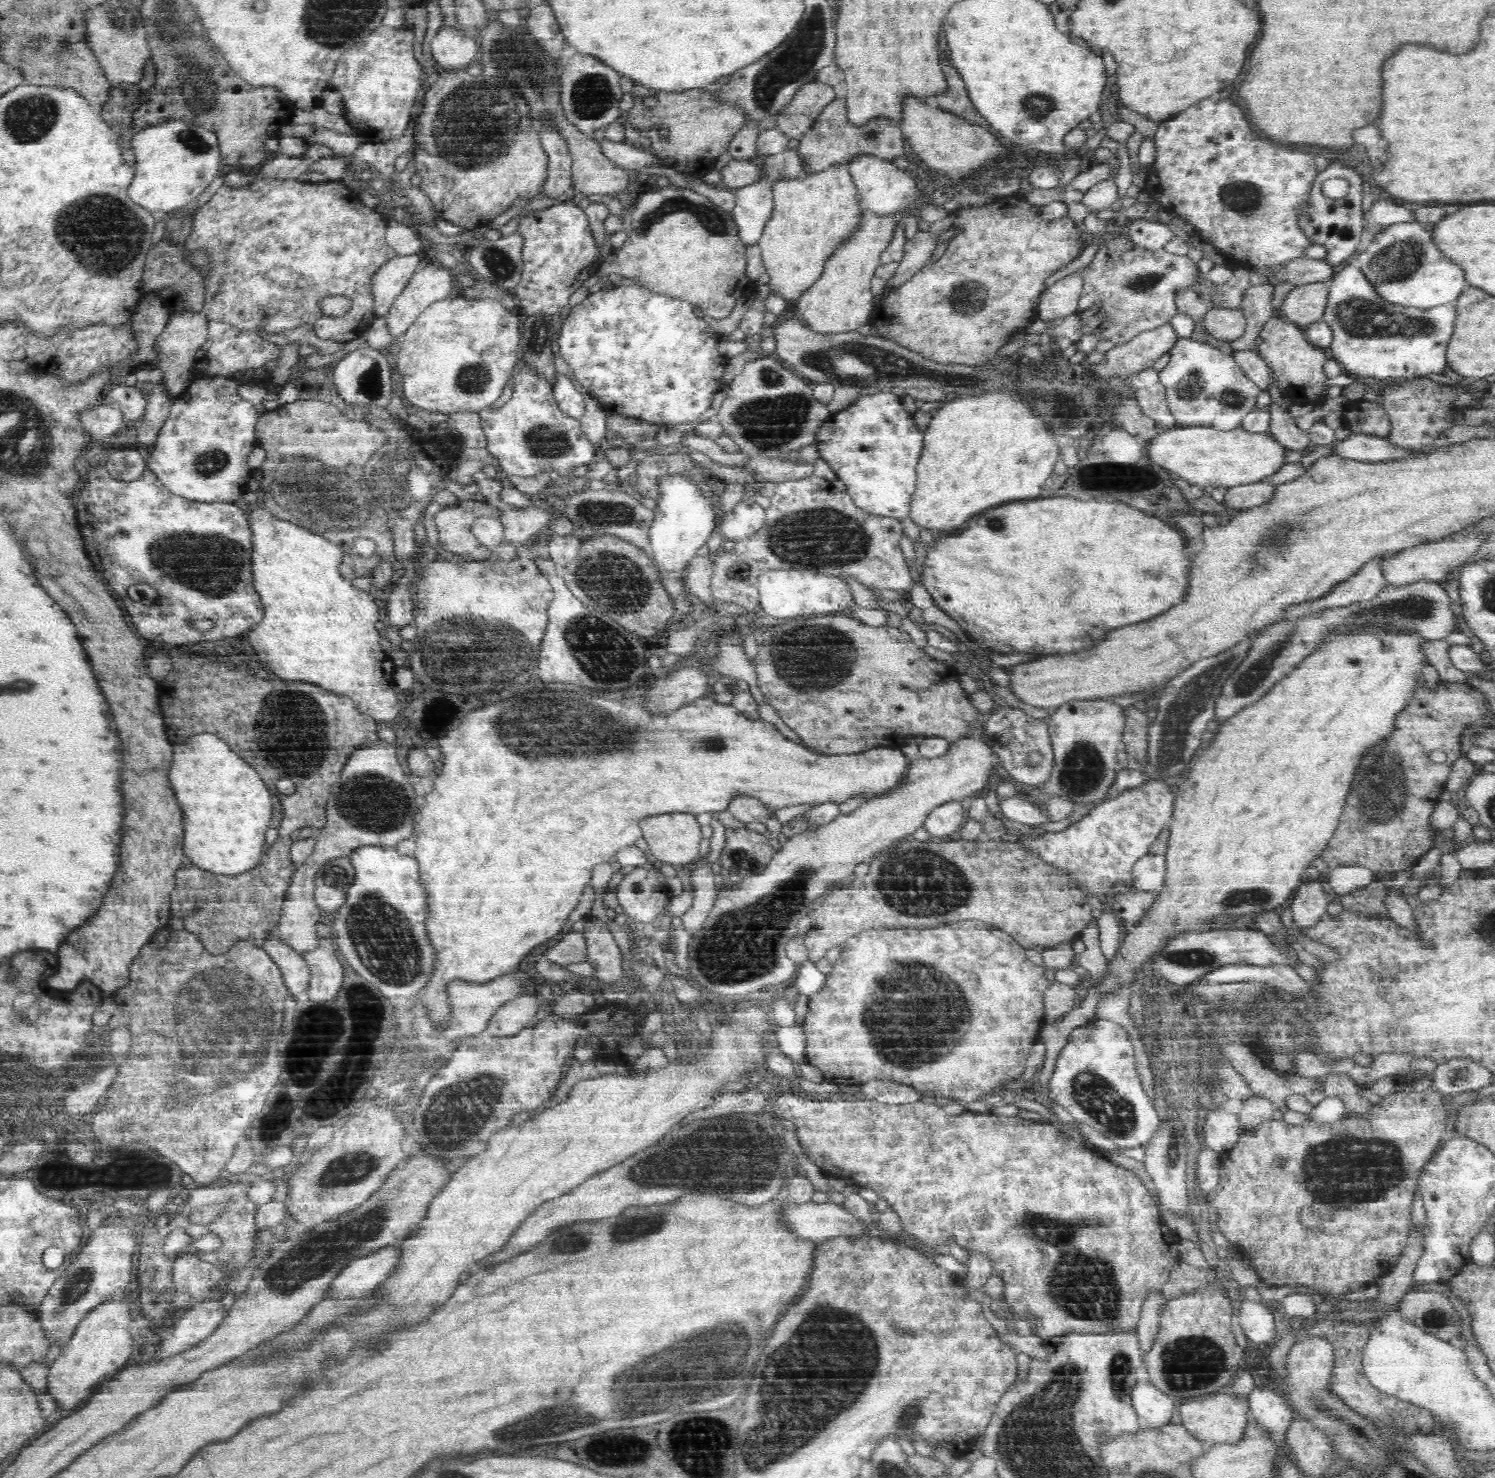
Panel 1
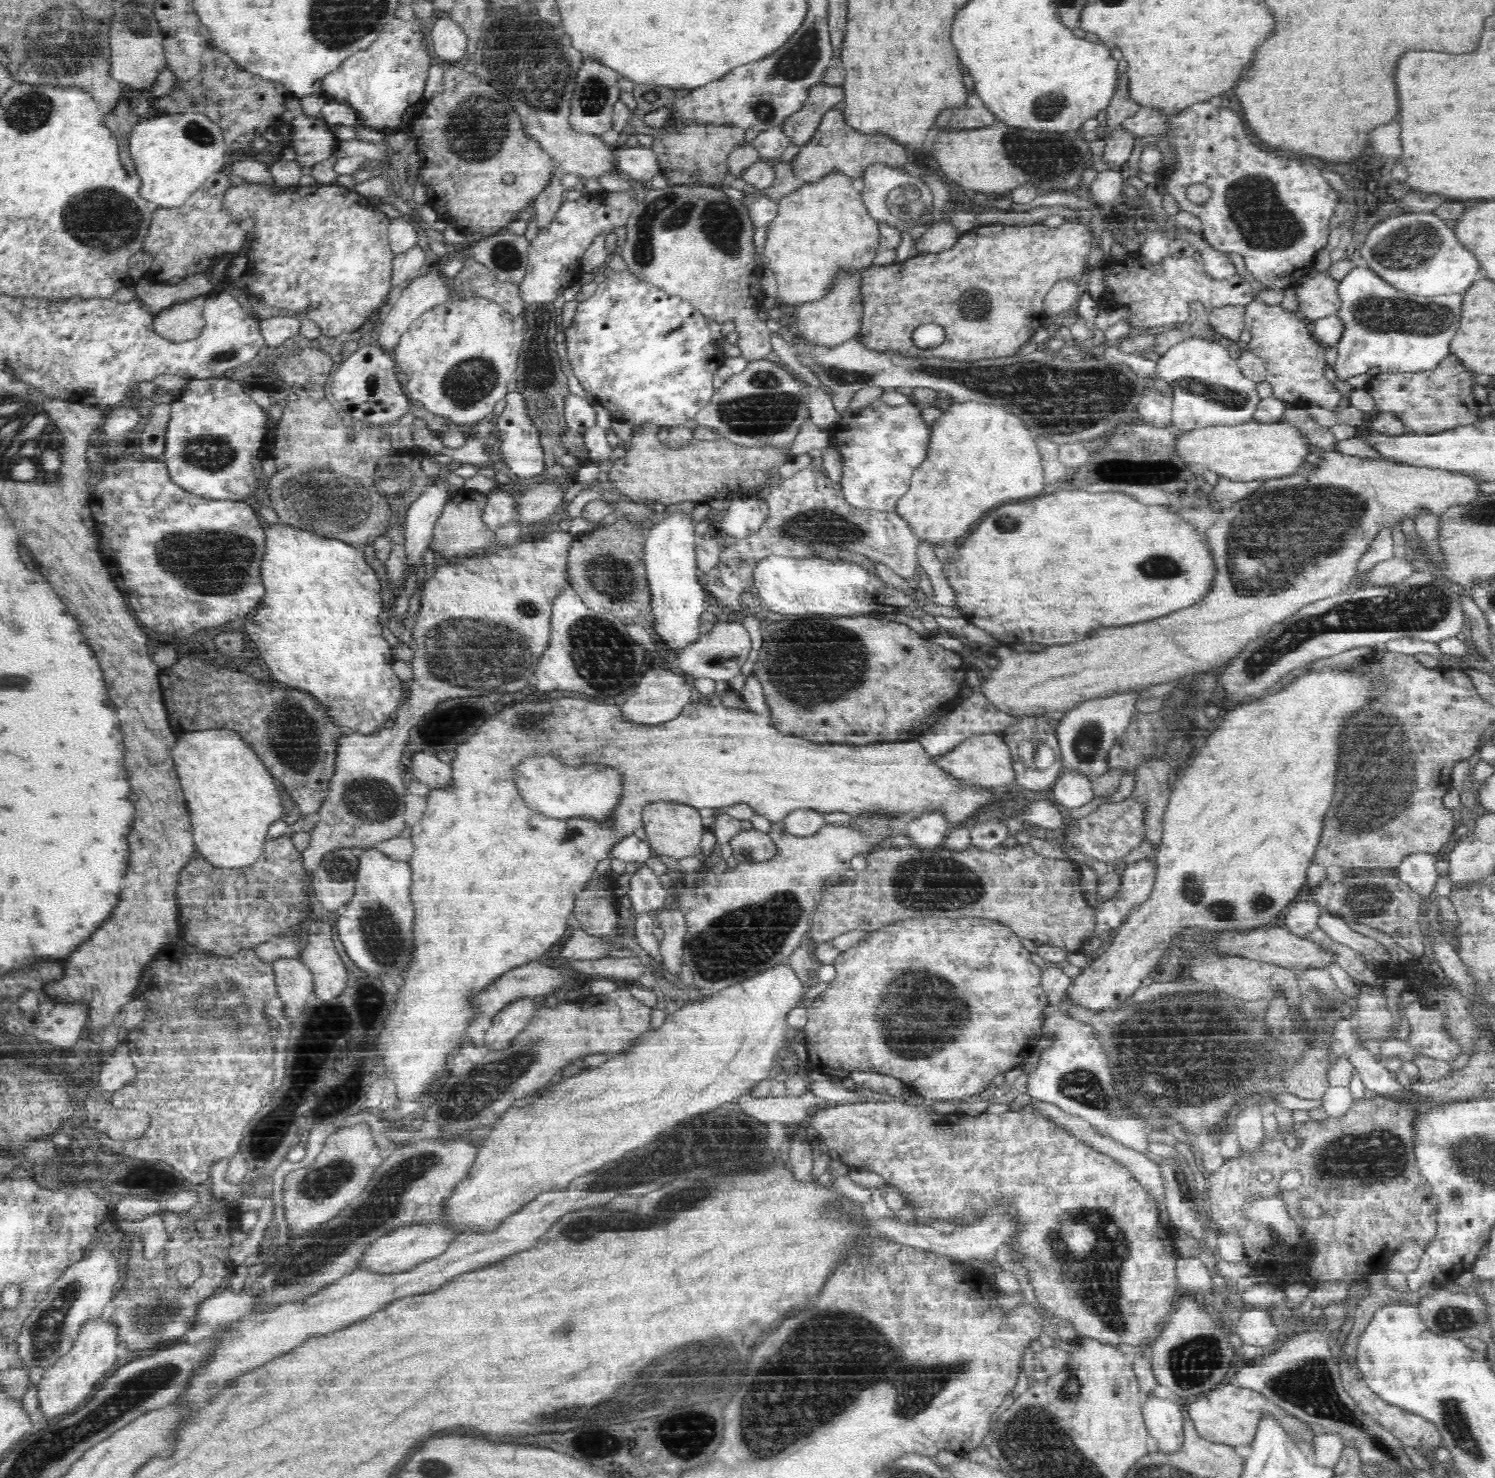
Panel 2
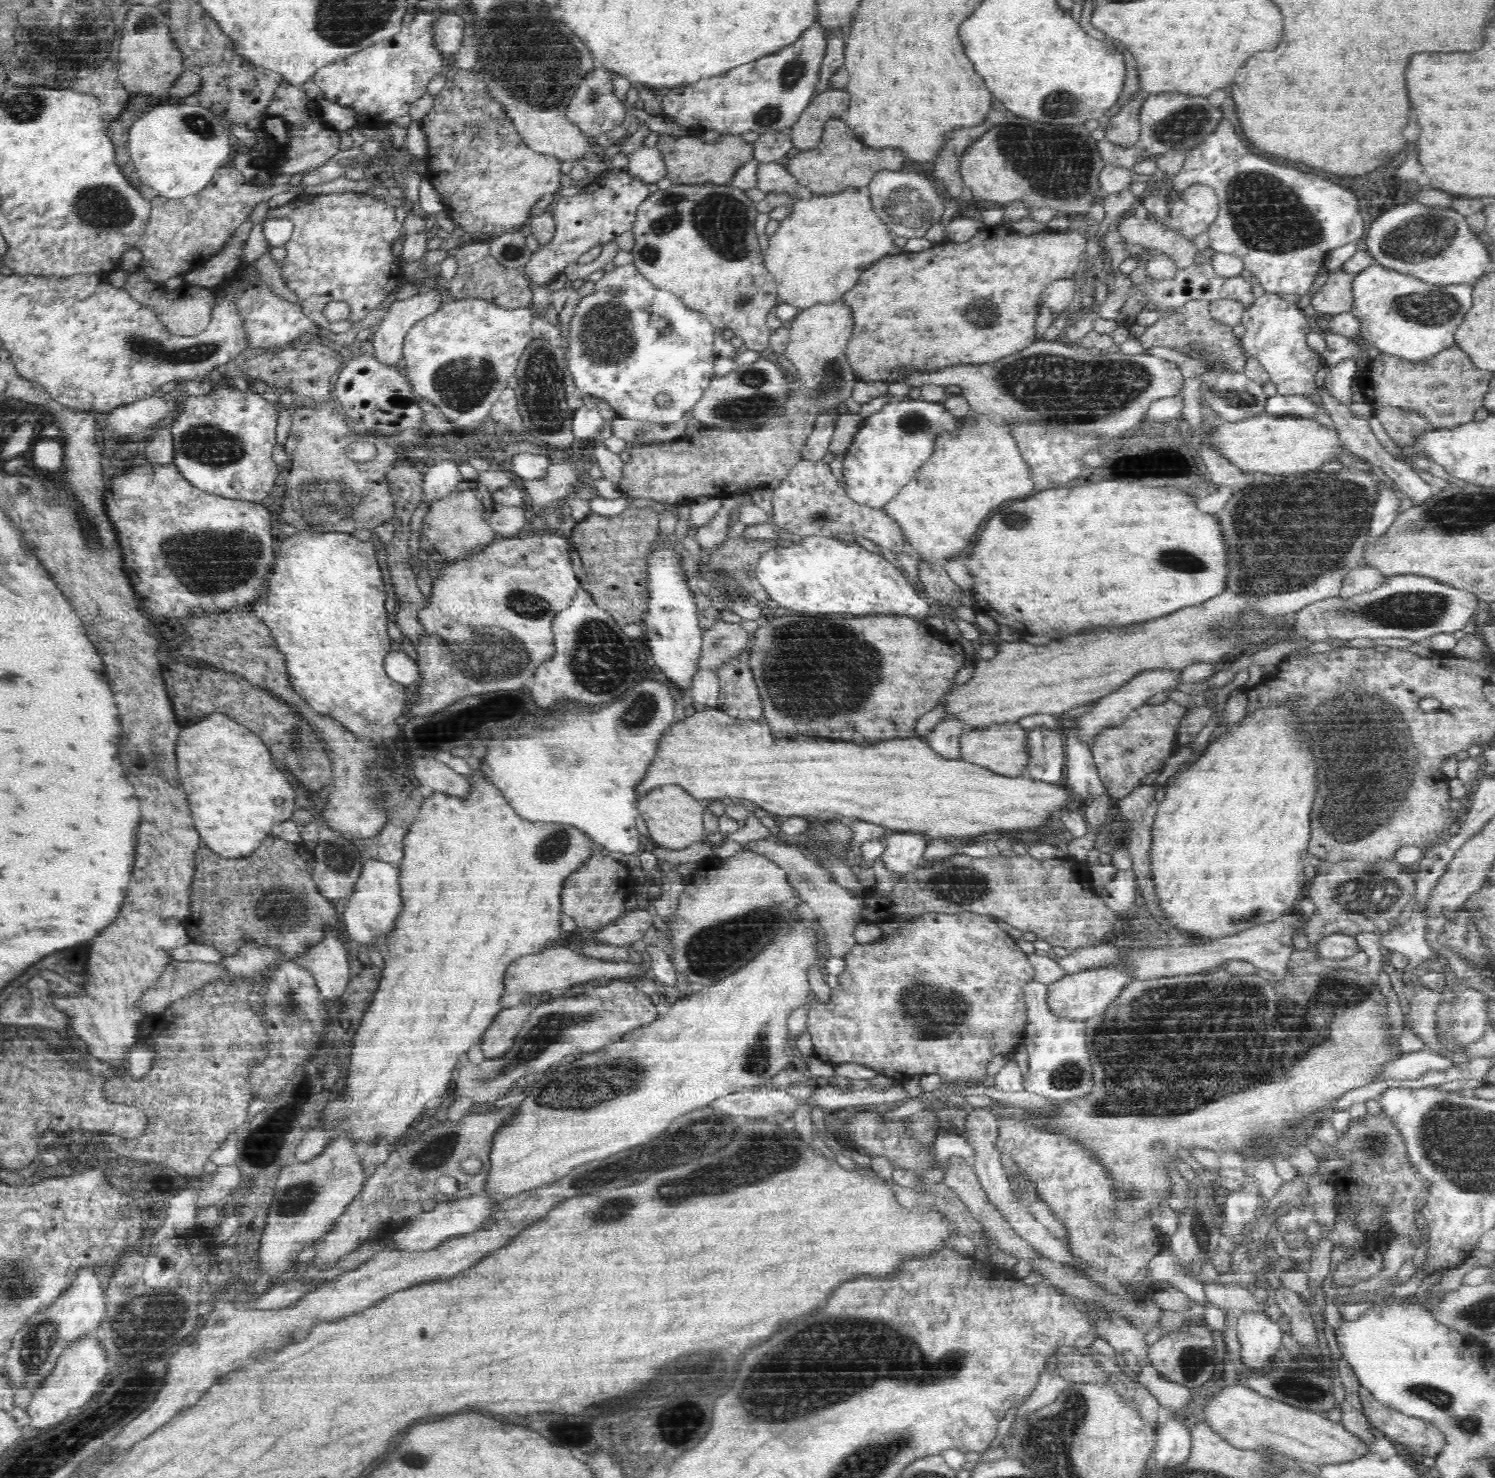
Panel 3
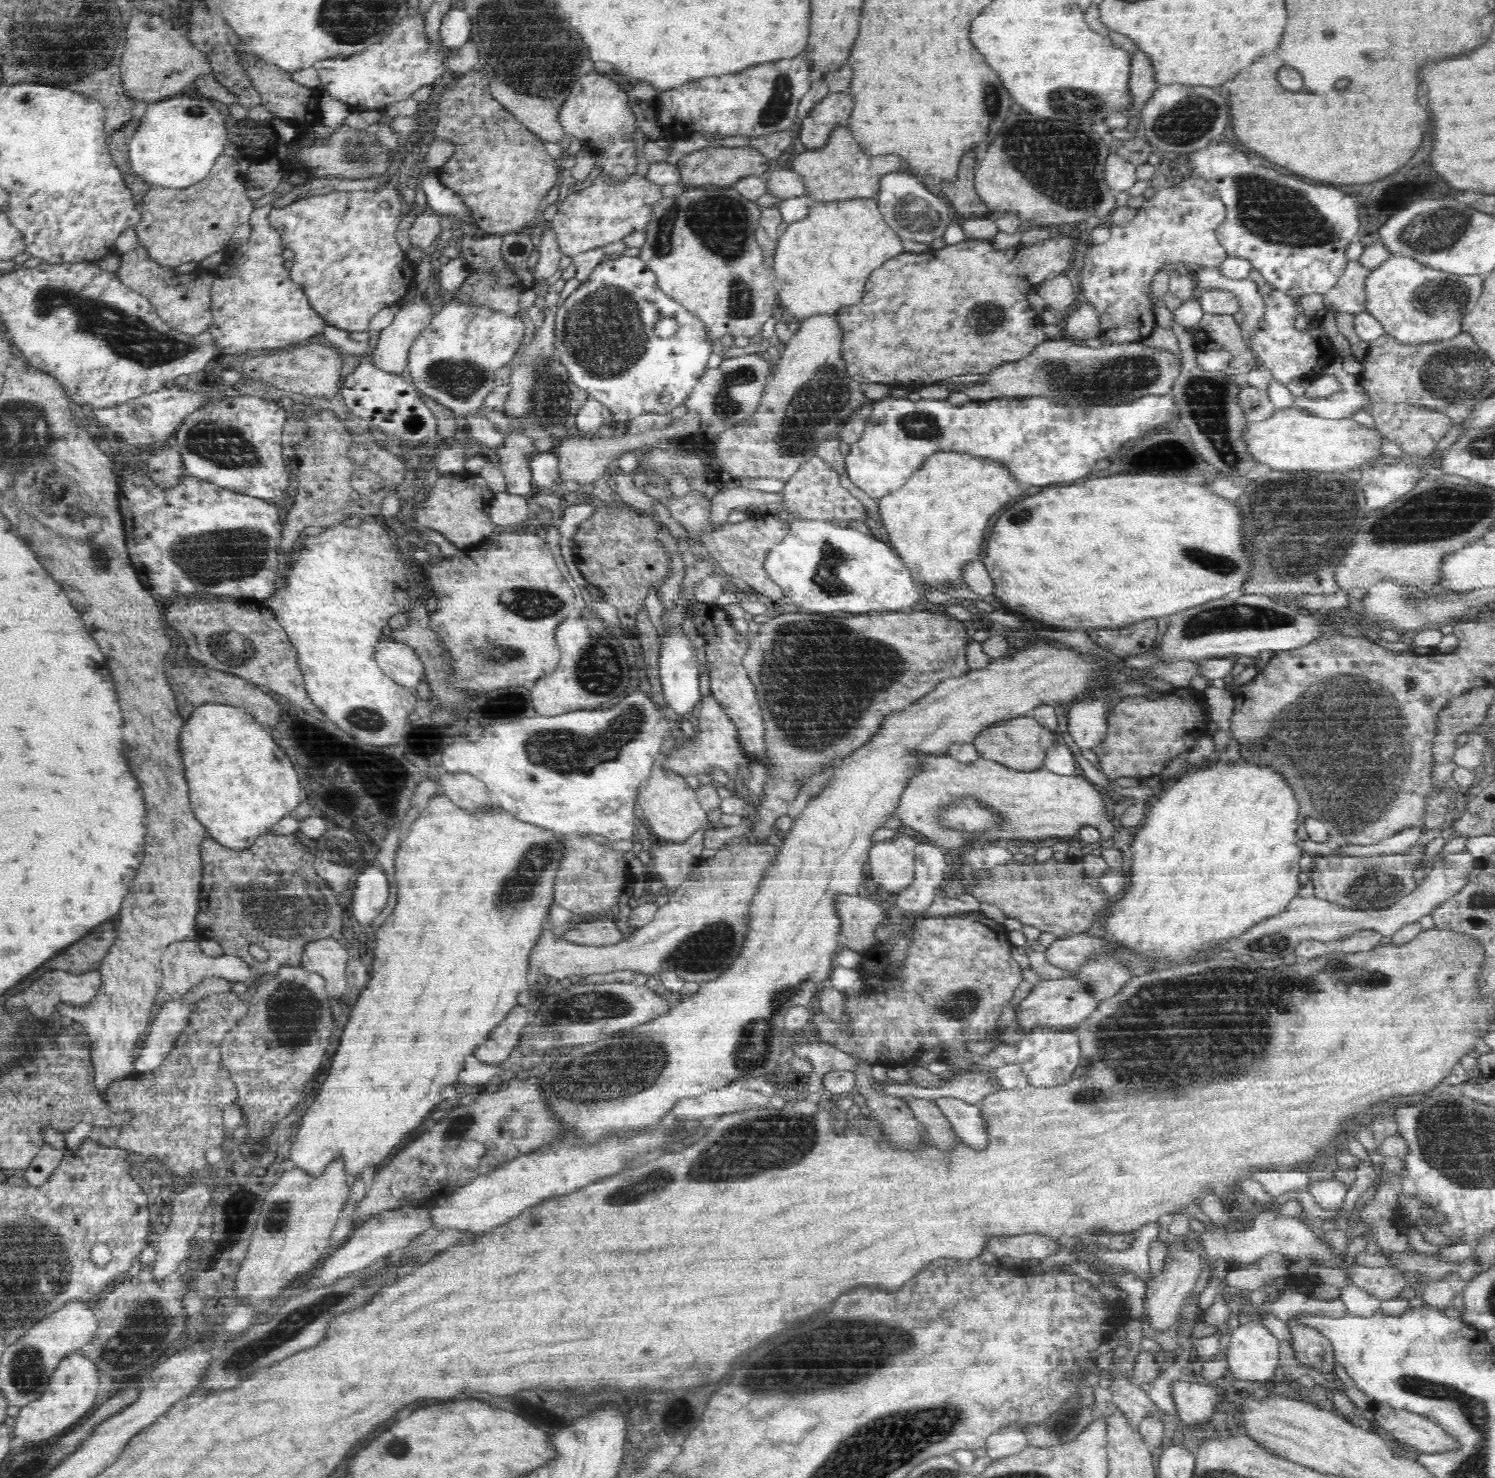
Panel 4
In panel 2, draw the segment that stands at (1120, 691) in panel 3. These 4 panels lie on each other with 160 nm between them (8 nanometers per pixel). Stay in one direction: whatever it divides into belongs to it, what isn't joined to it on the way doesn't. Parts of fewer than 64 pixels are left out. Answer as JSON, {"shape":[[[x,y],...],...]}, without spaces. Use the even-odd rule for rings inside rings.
{"shape":[[[1149,688],[1131,689],[1102,699],[1090,700],[1065,712],[1057,727],[1063,769],[1075,768],[1094,778],[1106,770],[1106,754],[1117,737],[1125,734],[1136,710],[1136,702]]]}

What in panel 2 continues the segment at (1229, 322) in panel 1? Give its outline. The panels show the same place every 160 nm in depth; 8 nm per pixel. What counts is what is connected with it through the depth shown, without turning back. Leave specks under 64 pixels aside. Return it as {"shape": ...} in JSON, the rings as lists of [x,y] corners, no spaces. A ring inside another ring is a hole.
{"shape":[[[1236,304],[1216,306],[1208,310],[1210,325],[1216,332],[1239,342],[1240,333],[1245,330],[1245,307]]]}

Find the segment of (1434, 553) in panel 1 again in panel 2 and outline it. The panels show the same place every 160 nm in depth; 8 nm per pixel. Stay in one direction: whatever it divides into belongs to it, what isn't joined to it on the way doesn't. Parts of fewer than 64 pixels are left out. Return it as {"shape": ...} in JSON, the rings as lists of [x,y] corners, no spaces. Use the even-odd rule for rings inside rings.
{"shape":[[[1396,557],[1380,561],[1364,572],[1359,570],[1353,577],[1351,586],[1355,588],[1389,586],[1412,573],[1414,573],[1414,569],[1408,565],[1408,561],[1402,557]]]}

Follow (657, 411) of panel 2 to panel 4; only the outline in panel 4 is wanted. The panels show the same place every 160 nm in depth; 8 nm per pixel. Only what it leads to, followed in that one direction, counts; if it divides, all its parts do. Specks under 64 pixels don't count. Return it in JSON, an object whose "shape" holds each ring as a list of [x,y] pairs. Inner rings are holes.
{"shape":[[[619,254],[614,260],[598,262],[564,303],[553,305],[550,311],[555,316],[555,360],[569,372],[574,384],[610,410],[611,420],[632,422],[634,416],[646,411],[664,414],[674,406],[680,406],[707,367],[708,354],[712,352],[704,324],[666,296],[656,273],[639,256]],[[664,318],[674,320],[677,327],[670,336],[660,338],[656,336],[655,328]]]}

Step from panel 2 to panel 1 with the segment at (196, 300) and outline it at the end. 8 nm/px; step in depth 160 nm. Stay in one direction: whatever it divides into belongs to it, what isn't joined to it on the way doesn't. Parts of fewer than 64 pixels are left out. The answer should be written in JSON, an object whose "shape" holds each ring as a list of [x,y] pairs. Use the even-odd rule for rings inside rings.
{"shape":[[[184,308],[180,312],[172,313],[167,320],[164,330],[156,338],[157,356],[154,366],[164,373],[163,382],[168,392],[176,398],[191,383],[195,377],[192,356],[204,344],[207,332],[207,315],[203,309],[192,310]]]}

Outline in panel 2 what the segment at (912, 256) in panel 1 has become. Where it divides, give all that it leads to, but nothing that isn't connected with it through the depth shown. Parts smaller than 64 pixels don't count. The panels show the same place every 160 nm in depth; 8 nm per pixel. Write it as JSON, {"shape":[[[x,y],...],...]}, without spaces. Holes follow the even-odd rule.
{"shape":[[[948,219],[940,223],[929,226],[928,230],[917,242],[918,254],[936,253],[945,249],[950,249],[960,242],[962,234],[958,228],[950,224]]]}

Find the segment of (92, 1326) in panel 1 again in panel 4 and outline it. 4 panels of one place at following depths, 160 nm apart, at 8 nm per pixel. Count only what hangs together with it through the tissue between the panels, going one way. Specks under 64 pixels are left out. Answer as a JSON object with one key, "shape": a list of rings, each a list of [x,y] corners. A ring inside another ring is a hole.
{"shape":[[[79,1352],[63,1358],[54,1372],[51,1373],[48,1388],[40,1400],[20,1407],[19,1413],[14,1419],[10,1438],[22,1438],[26,1446],[38,1444],[44,1446],[42,1442],[53,1440],[69,1432],[72,1426],[77,1426],[82,1414],[86,1414],[88,1410],[94,1408],[98,1376],[94,1363],[85,1359]]]}

